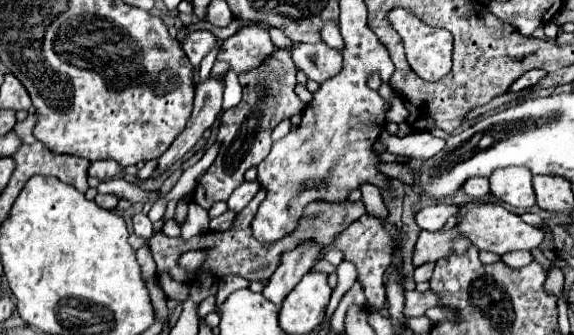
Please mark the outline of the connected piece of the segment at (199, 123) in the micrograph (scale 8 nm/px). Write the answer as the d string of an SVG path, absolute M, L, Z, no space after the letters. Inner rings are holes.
M209 77L207 81L195 87L195 105L193 105L191 119L187 121L183 133L179 133L177 139L171 143L171 147L161 155L157 165L159 173L171 163L179 161L199 141L203 131L213 125L215 117L221 111L221 101L223 101L223 85L217 79Z

